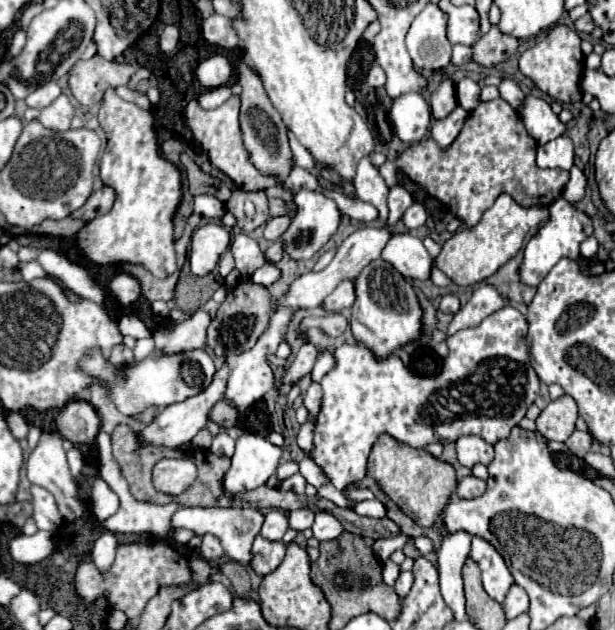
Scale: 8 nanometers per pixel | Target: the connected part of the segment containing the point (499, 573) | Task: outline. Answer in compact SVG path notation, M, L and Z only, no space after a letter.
M478 536L472 538L472 550L470 558L480 566L482 570L482 584L486 594L496 600L498 604L504 604L506 594L510 586L514 584L514 578L504 562L504 558L488 544L486 540L480 540Z

